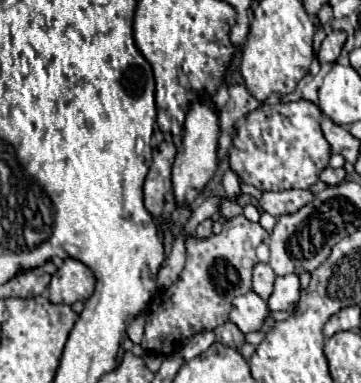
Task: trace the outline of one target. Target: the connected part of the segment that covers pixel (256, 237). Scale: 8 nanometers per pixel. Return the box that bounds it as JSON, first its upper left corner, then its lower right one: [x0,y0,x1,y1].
[142,215,268,355]

